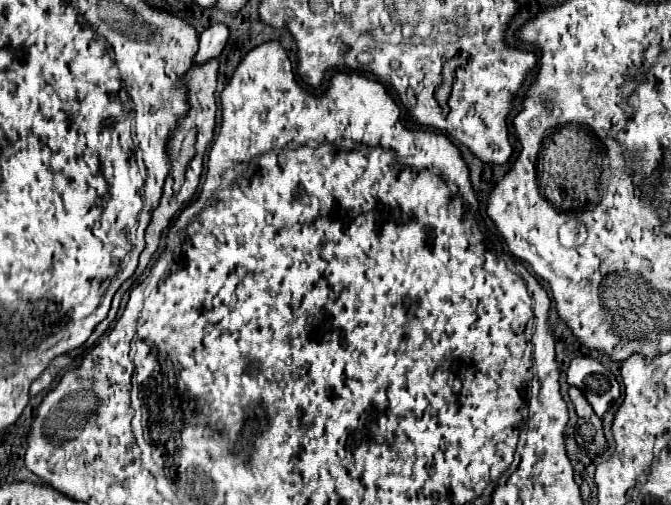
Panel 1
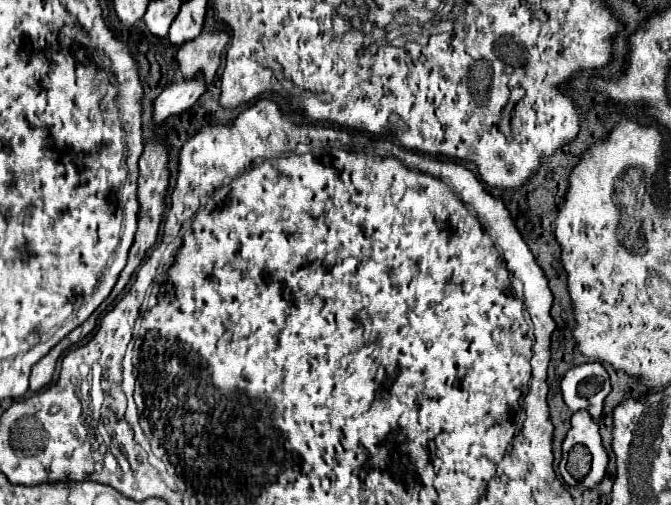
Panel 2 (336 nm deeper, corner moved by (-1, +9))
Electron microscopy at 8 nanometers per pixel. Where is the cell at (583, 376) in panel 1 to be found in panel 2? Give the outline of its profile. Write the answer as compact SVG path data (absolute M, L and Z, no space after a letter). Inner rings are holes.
M600 362L570 368L562 378L562 396L572 412L588 410L594 420L602 414L604 398L610 394L610 376Z

